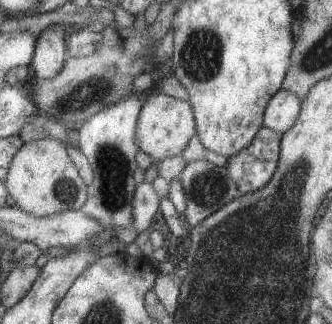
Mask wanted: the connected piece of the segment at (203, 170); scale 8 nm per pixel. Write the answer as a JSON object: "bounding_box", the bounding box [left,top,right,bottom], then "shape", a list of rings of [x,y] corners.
{"bounding_box":[178,159,241,228],"shape":[[[207,159],[187,162],[178,179],[184,188],[186,198],[184,219],[189,228],[196,227],[204,218],[241,195],[235,181],[229,176],[228,168],[214,165]]]}

